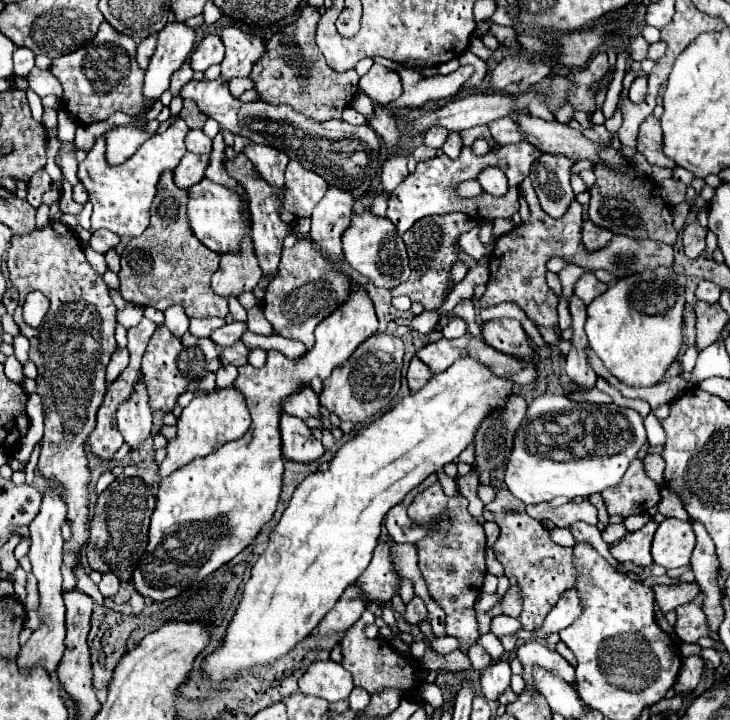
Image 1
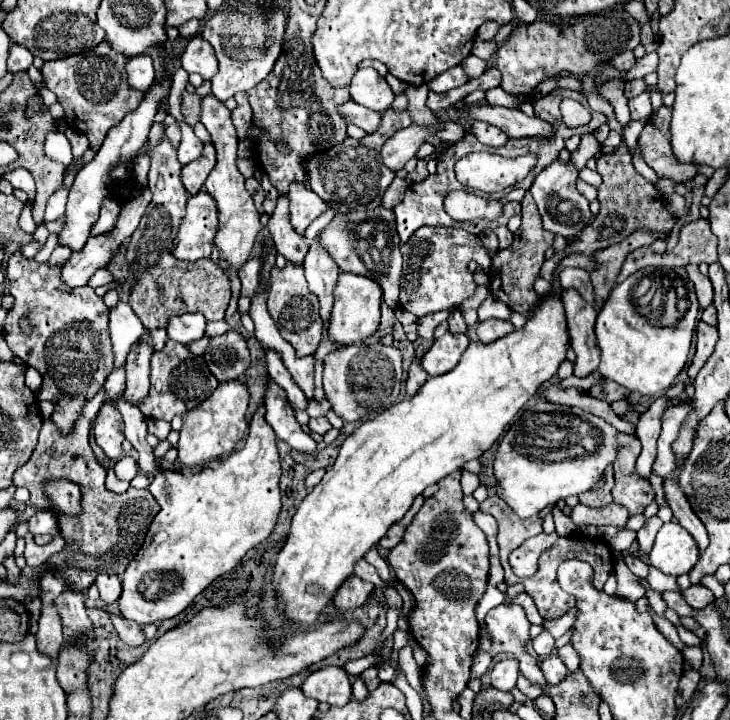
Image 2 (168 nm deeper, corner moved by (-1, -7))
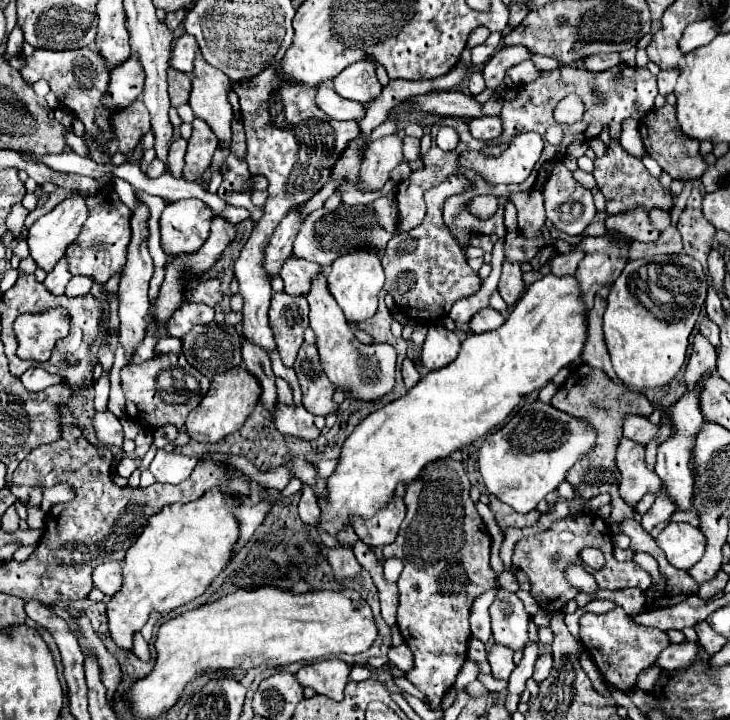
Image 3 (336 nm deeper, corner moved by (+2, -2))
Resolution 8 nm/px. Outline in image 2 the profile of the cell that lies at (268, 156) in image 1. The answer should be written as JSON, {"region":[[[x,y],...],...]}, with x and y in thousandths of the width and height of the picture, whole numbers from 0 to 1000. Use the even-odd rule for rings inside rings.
{"region":[[[381,276],[381,285],[375,290],[375,299],[367,307],[367,321],[373,326],[373,335],[384,354],[392,357],[400,368],[414,368],[416,357],[422,351],[422,335],[405,321],[400,321],[397,304],[395,304],[395,276]]]}

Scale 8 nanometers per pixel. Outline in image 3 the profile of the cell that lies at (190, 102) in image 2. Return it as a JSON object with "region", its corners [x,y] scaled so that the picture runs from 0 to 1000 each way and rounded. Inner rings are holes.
{"region":[[[232,94],[229,103],[232,103],[232,136],[234,136],[234,147],[245,150],[245,147],[259,142],[262,106],[251,103],[251,100],[240,97],[240,94]]]}

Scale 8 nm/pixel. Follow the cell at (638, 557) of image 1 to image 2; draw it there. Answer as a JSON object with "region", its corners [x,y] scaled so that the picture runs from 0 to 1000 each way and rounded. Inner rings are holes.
{"region":[[[896,715],[896,718],[888,721],[885,729],[874,738],[874,757],[877,757],[879,765],[888,768],[888,765],[893,763],[893,757],[896,757],[896,746],[899,746],[899,740],[901,740],[904,732],[907,732],[907,721],[904,721],[901,715]]]}

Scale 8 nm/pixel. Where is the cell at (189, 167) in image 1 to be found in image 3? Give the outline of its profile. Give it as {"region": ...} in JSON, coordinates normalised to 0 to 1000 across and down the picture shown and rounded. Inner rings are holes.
{"region":[[[267,164],[264,167],[264,189],[259,192],[259,206],[253,214],[253,233],[251,233],[251,247],[259,253],[267,253],[278,244],[278,239],[289,231],[289,219],[297,208],[300,197],[289,178]]]}

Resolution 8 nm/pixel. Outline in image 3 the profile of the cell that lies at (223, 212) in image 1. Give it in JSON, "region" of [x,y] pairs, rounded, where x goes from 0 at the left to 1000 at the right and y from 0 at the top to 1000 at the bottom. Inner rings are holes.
{"region":[[[270,275],[232,281],[218,306],[223,350],[232,358],[270,350],[286,328],[289,306],[292,292]]]}

